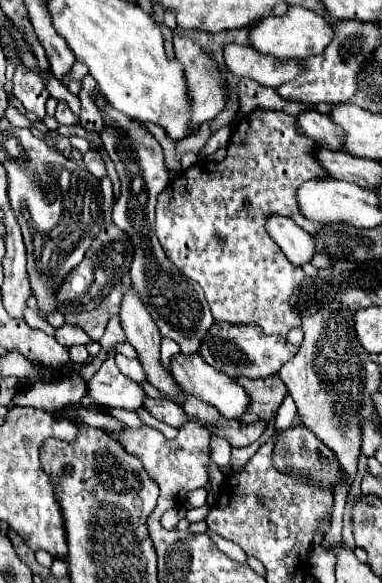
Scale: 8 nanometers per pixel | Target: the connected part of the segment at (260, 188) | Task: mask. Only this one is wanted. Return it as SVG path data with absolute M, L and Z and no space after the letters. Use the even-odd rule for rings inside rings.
M253 110L245 118L239 120L229 146L227 156L221 162L199 160L191 168L179 172L167 188L157 196L157 222L155 234L167 254L167 258L191 280L201 284L207 302L211 306L213 318L217 322L231 324L259 324L265 334L289 334L293 326L301 324L301 318L291 312L289 298L293 290L301 284L303 272L301 268L289 264L281 248L269 238L265 230L265 220L273 214L293 218L301 228L309 234L319 234L323 224L305 220L297 206L297 190L303 182L313 178L327 178L325 170L321 170L319 162L313 158L317 150L317 142L309 142L309 138L301 138L297 130L297 118L279 110ZM217 234L223 234L227 242L219 242Z

